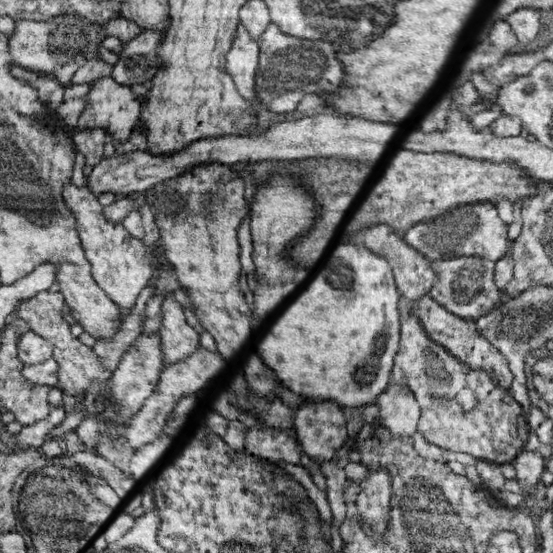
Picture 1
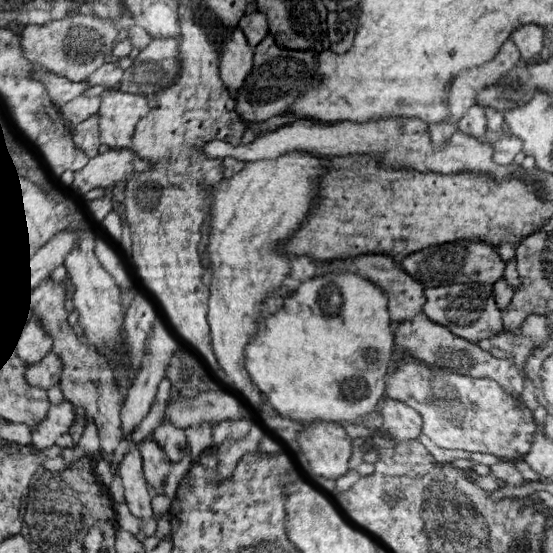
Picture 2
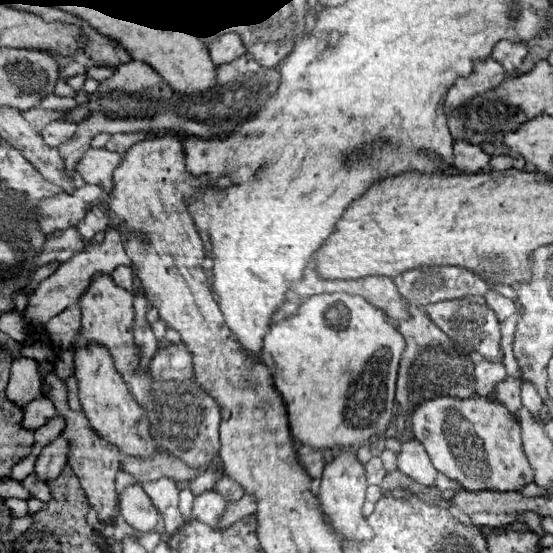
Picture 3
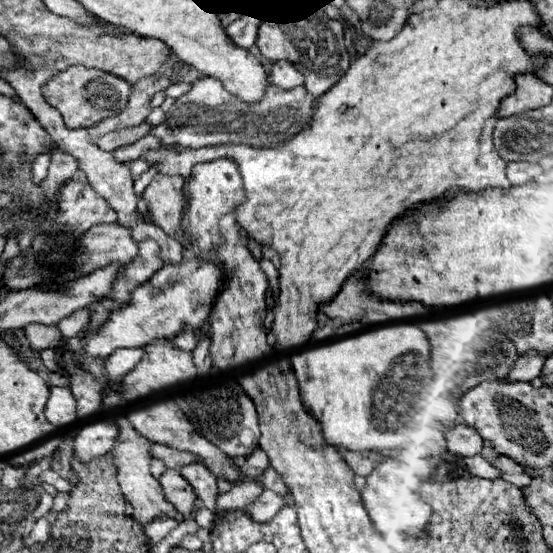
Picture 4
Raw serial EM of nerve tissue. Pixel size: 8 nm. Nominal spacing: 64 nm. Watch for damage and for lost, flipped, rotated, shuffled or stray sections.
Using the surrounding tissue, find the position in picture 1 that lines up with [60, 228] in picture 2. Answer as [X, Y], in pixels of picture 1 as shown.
[50, 254]

